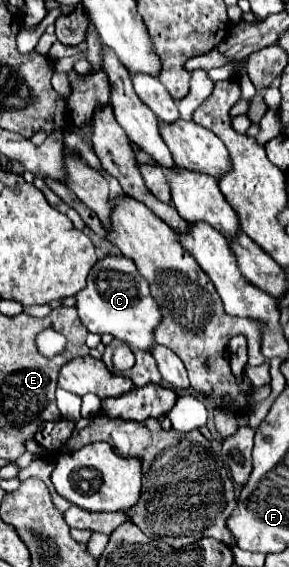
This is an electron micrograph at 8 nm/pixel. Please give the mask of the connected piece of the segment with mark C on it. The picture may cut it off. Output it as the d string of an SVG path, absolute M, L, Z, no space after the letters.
M106 255L96 261L88 273L88 285L76 295L76 309L80 321L90 333L110 333L130 347L146 351L150 351L150 343L154 343L152 331L158 319L162 319L158 305L148 291L148 283L142 279L142 275L138 275L134 263L124 255Z

